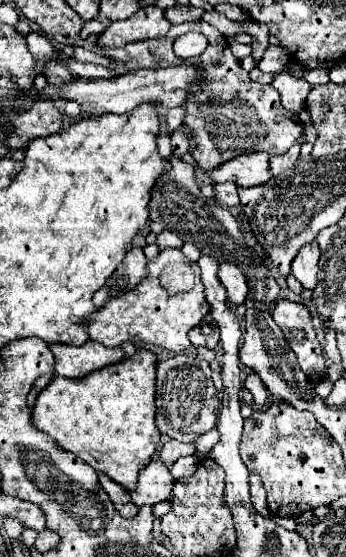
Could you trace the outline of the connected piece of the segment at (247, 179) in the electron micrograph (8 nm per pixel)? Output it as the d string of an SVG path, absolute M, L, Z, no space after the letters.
M253 152L237 156L221 164L213 174L213 182L235 182L237 186L259 186L271 180L269 172L269 154Z

